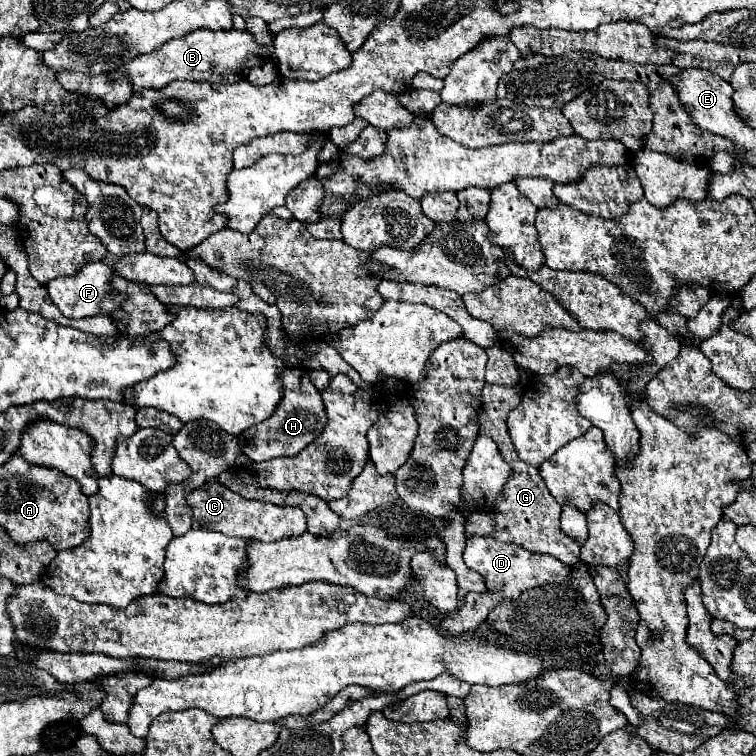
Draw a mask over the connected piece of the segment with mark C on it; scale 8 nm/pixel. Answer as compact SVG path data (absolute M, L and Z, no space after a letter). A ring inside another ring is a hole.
M207 479L203 487L193 489L187 495L187 505L193 509L193 529L213 529L231 537L257 539L257 541L279 541L285 537L303 535L305 515L297 507L277 507L273 503L249 501L239 493L233 493L217 479Z

